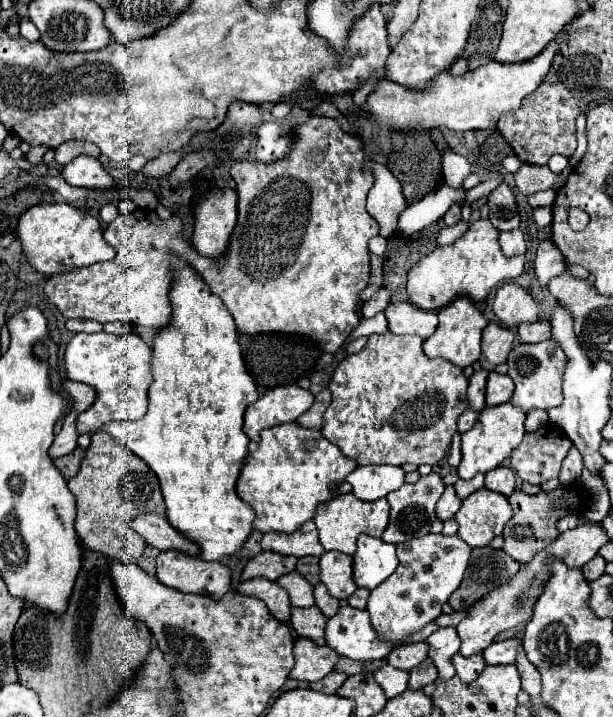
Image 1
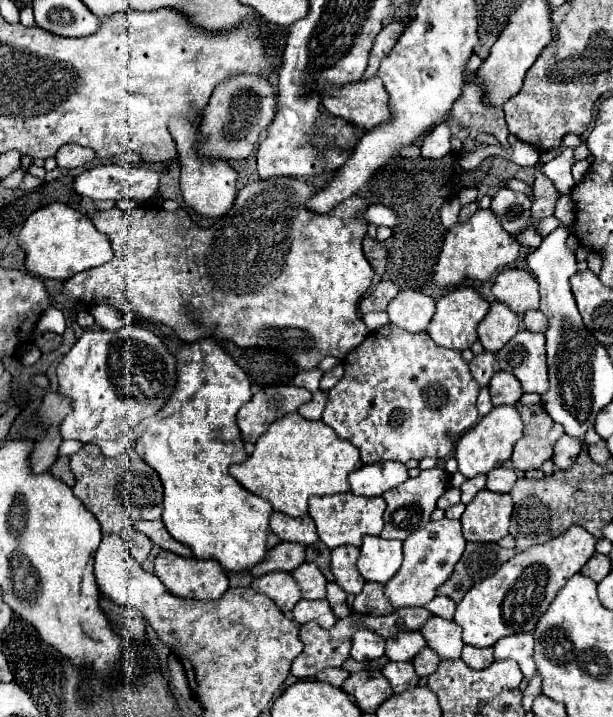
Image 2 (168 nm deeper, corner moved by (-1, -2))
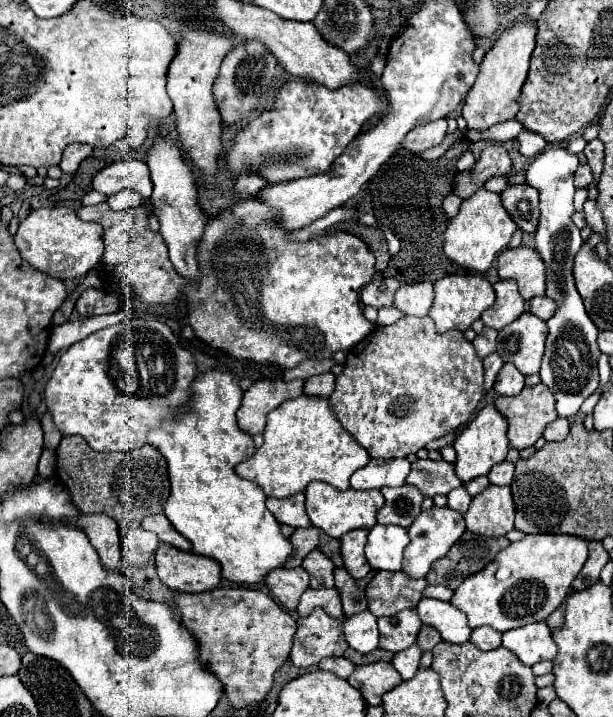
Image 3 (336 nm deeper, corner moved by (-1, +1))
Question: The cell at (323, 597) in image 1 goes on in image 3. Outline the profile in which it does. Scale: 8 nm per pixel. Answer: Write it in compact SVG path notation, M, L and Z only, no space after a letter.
M340 567L340 569L334 571L334 579L336 579L336 589L340 591L346 615L354 615L354 613L366 609L364 587L360 589L358 581L344 567Z

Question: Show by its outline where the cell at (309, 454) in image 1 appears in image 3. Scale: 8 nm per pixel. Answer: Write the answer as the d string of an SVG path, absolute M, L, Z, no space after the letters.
M300 395L268 413L264 445L256 449L254 457L236 465L236 473L254 481L268 497L290 497L302 493L312 481L324 481L344 491L350 487L350 475L368 461L368 451L340 425L328 397Z

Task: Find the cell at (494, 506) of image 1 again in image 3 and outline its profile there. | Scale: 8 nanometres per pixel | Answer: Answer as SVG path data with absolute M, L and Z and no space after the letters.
M490 485L484 493L472 499L470 509L466 511L466 527L472 533L500 537L514 529L516 507L512 501L510 487Z

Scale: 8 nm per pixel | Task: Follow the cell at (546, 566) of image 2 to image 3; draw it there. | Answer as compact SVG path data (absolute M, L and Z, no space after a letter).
M524 535L520 541L510 543L506 549L494 557L480 573L474 573L472 577L466 577L464 583L454 591L452 605L462 609L468 617L468 623L472 629L490 625L496 631L504 633L514 627L522 627L526 623L544 621L568 595L572 589L574 577L580 573L584 561L588 557L588 541L582 537L568 537L568 535Z

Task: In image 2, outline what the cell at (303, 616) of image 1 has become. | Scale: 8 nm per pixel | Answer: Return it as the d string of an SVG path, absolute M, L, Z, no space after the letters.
M300 600L292 610L294 620L302 626L310 620L320 624L320 628L330 630L336 624L336 616L332 614L332 608L326 600Z

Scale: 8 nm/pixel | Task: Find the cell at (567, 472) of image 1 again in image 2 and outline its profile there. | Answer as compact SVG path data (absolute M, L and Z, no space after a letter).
M564 434L554 446L552 462L556 464L556 468L568 470L568 468L572 468L572 464L576 462L576 454L580 454L580 452L582 452L582 444L576 438Z

